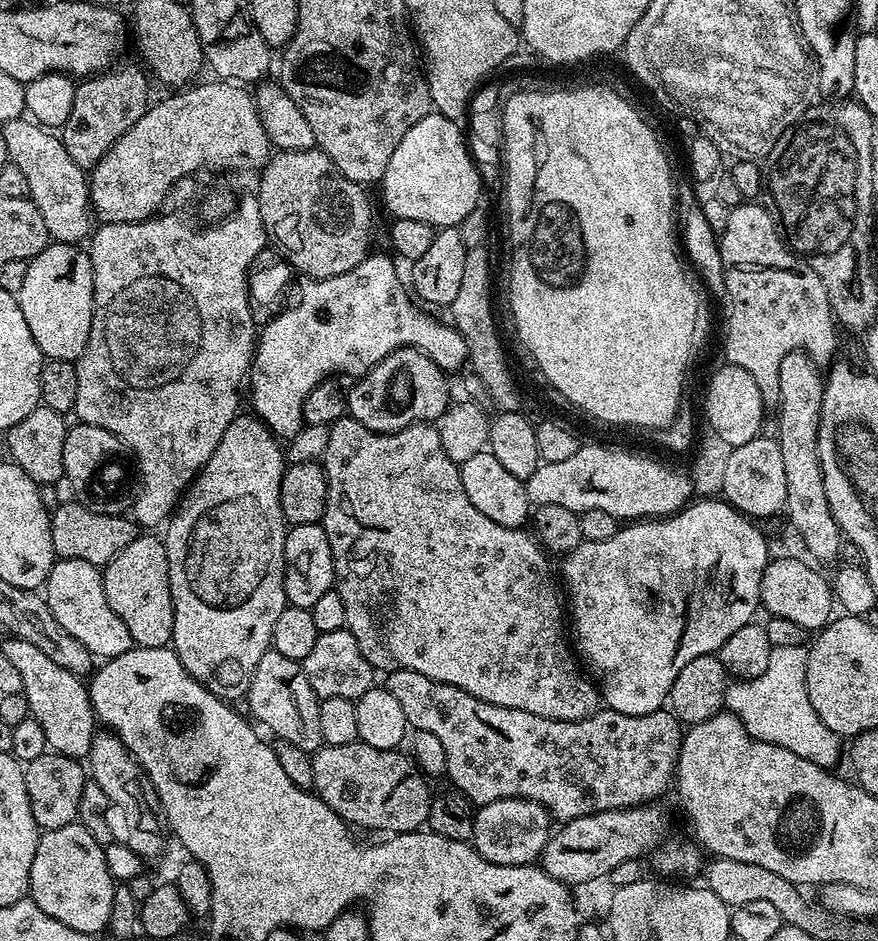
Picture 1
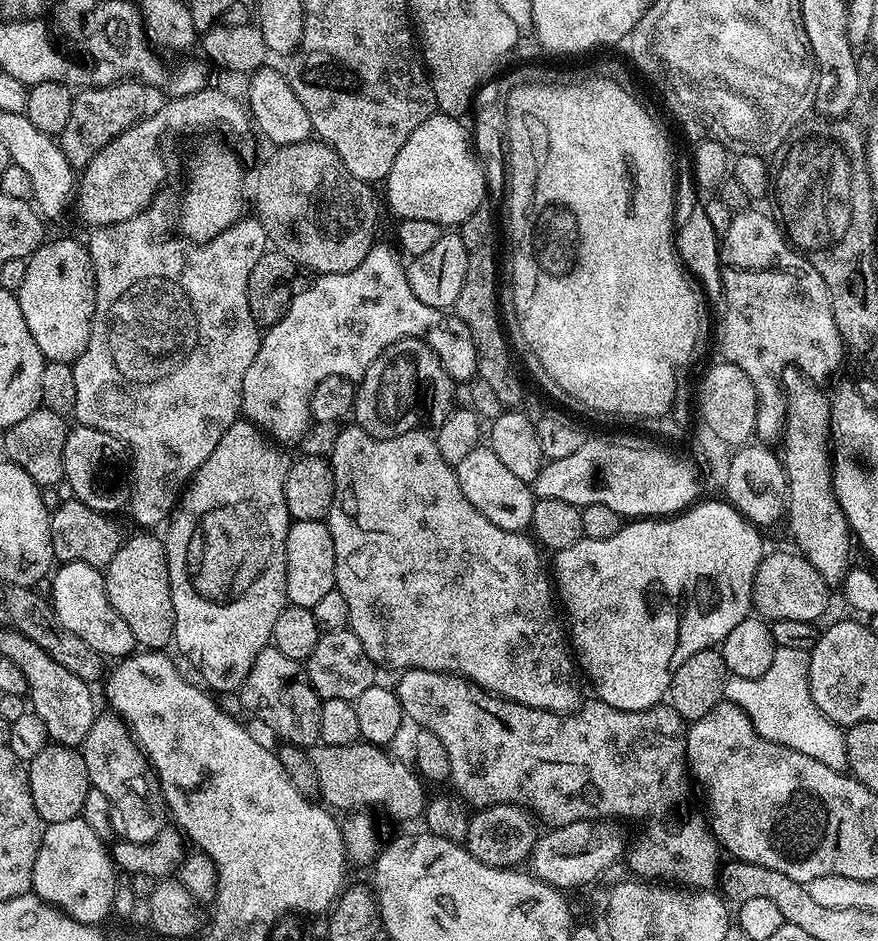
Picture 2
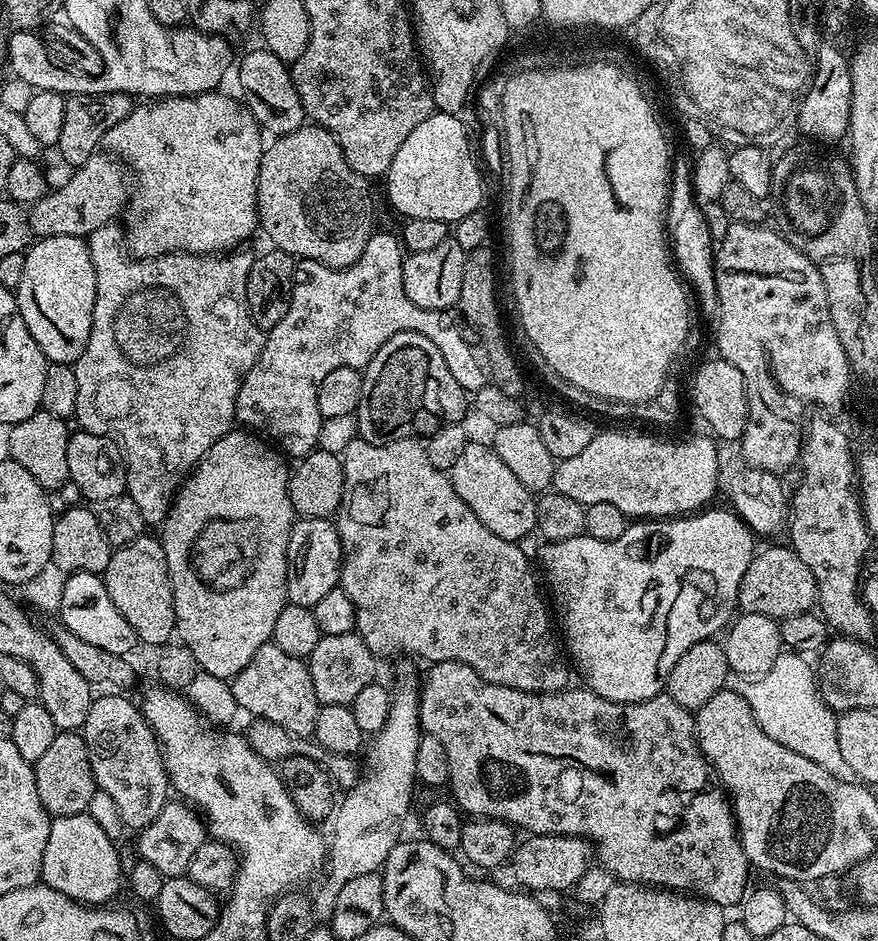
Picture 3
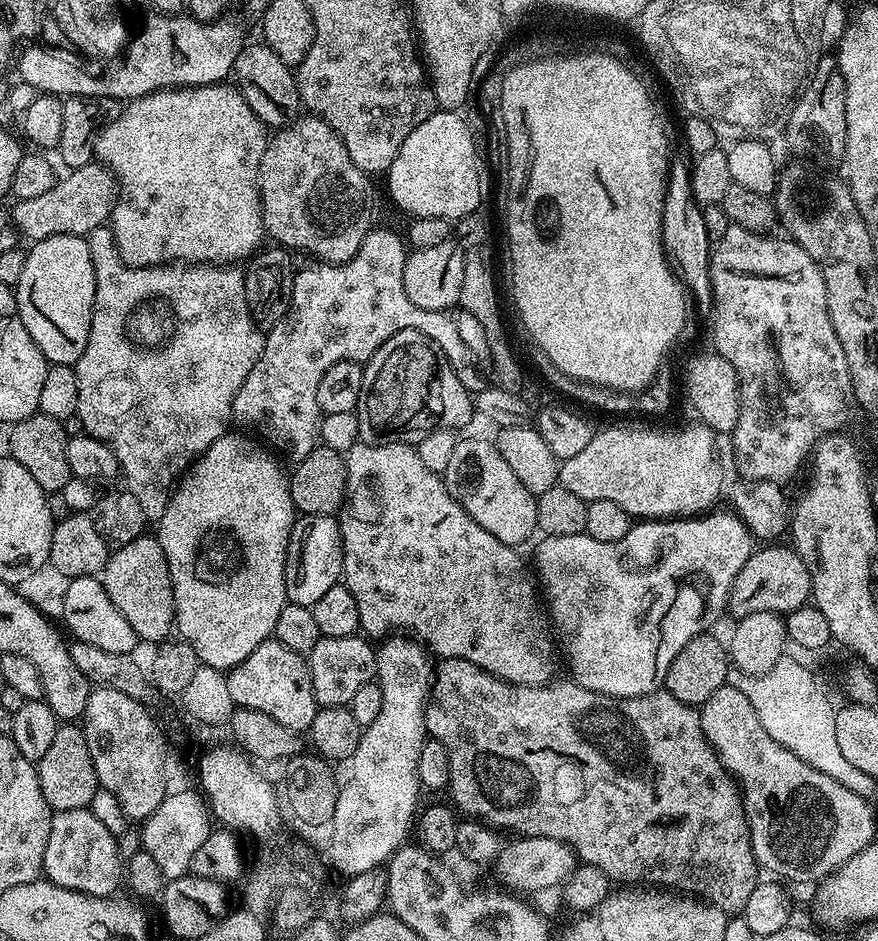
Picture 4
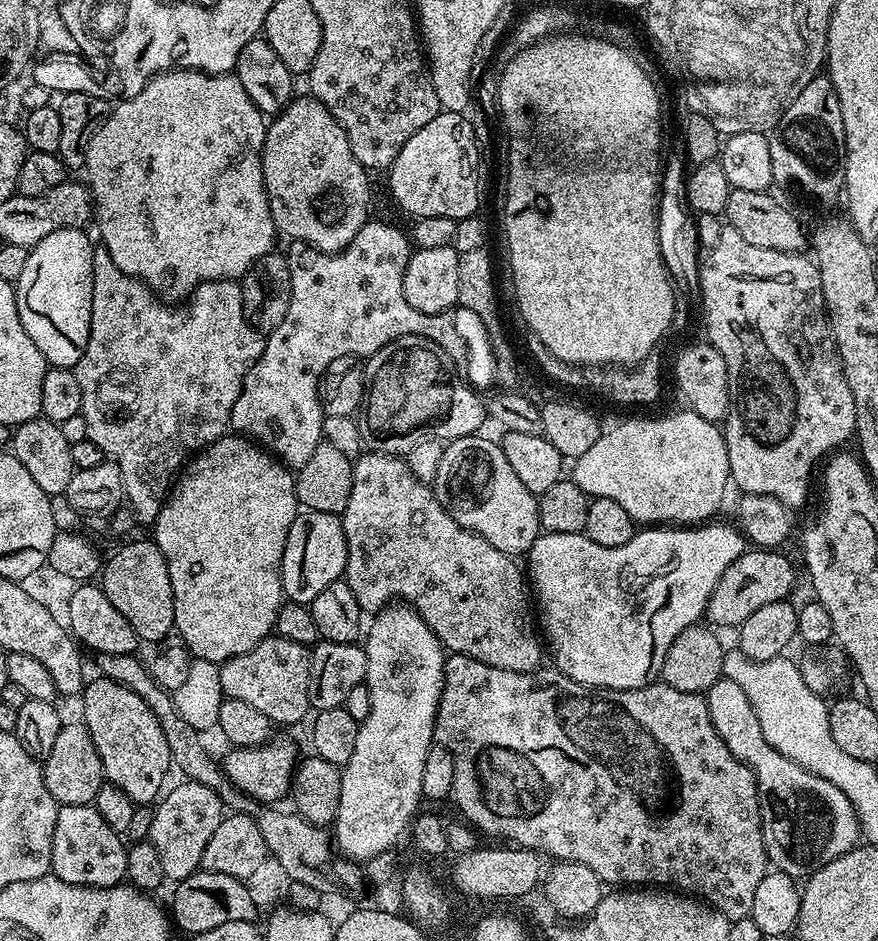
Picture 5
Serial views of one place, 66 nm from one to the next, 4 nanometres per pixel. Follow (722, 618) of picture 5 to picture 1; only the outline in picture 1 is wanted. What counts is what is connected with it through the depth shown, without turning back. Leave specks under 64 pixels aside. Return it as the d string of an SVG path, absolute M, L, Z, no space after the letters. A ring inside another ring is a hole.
M792 556L769 559L760 583L760 602L769 617L787 618L806 630L819 630L833 619L834 593L829 577L815 572L804 560Z

